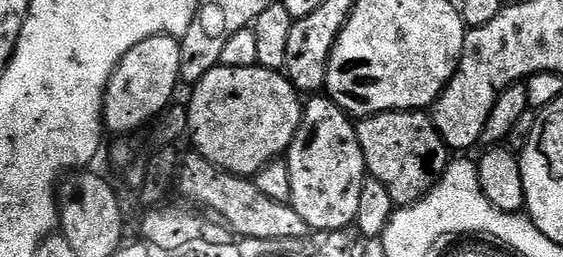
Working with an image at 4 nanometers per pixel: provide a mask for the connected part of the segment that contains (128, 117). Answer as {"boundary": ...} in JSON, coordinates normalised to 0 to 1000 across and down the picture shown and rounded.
{"boundary":[[[302,132],[266,140],[266,156],[252,156],[252,171],[238,171],[231,202],[201,280],[192,331],[185,401],[185,482],[194,525],[227,529],[247,490],[268,479],[284,455],[314,377],[313,335],[321,331],[320,268],[323,265],[323,202],[320,148]]]}

